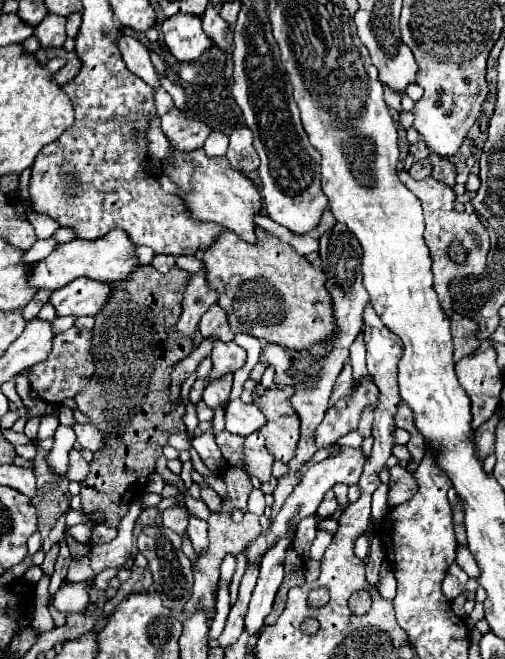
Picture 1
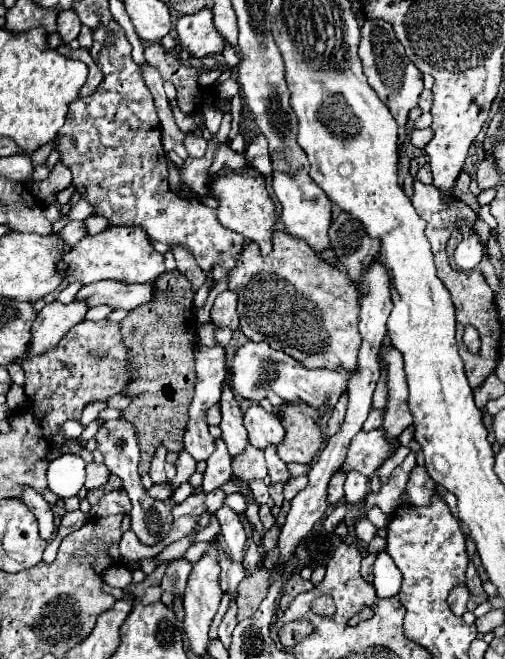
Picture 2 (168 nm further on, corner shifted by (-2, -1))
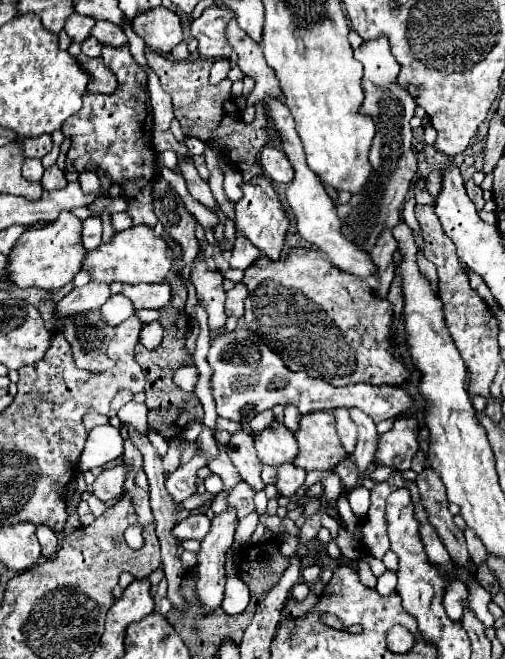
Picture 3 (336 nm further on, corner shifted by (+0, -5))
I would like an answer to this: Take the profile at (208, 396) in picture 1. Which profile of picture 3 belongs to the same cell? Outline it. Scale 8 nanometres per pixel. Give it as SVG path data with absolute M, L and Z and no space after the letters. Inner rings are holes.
M238 429L236 433L232 433L230 441L228 441L228 457L234 463L234 467L238 469L240 477L252 487L252 489L264 489L264 483L260 479L260 469L262 463L256 457L256 449L254 449L254 439L246 429Z

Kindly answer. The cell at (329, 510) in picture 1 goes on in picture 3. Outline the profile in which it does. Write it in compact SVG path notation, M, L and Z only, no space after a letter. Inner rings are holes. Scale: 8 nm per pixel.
M348 457L342 465L338 465L334 471L338 473L338 477L340 477L344 489L352 489L352 487L358 485L358 471L356 471L356 467L352 465L350 457Z

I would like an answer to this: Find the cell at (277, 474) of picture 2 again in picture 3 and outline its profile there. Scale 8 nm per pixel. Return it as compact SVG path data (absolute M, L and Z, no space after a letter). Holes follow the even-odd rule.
M284 463L278 467L276 487L284 497L292 497L304 485L304 469L294 467L292 463Z

